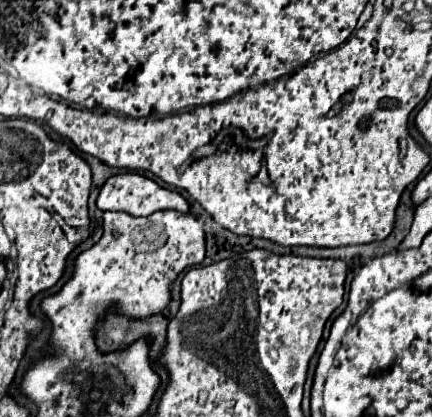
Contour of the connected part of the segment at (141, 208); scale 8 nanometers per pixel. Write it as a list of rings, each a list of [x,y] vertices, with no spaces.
[[[124,172],[124,174],[116,174],[116,176],[108,178],[98,194],[96,204],[104,212],[106,210],[120,210],[120,212],[128,212],[132,216],[148,216],[156,210],[168,210],[168,208],[184,212],[184,214],[190,212],[188,202],[178,192],[170,192],[170,190],[158,186],[154,180],[150,180],[142,174],[136,174],[136,172]]]

